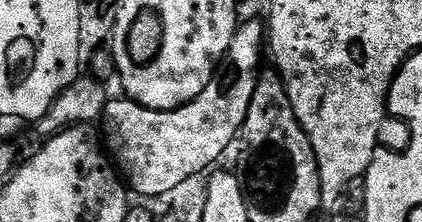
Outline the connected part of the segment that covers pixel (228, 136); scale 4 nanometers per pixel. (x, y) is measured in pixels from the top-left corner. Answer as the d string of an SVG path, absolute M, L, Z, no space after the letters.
M249 21L238 28L237 34L231 39L227 59L222 60L213 78L203 87L203 91L191 103L180 105L177 109L168 111L163 109L148 109L128 99L107 102L108 89L102 82L92 76L85 75L68 86L53 102L45 119L37 123L37 129L43 137L53 136L71 125L90 124L105 107L105 129L103 128L103 141L115 162L116 168L122 174L129 173L128 184L141 197L164 198L179 183L186 182L193 175L199 175L212 170L217 160L232 147L233 141L238 140L243 123L247 119L247 107L251 107L251 95L255 95L257 79L262 72L261 44L265 41L265 29L257 21Z

